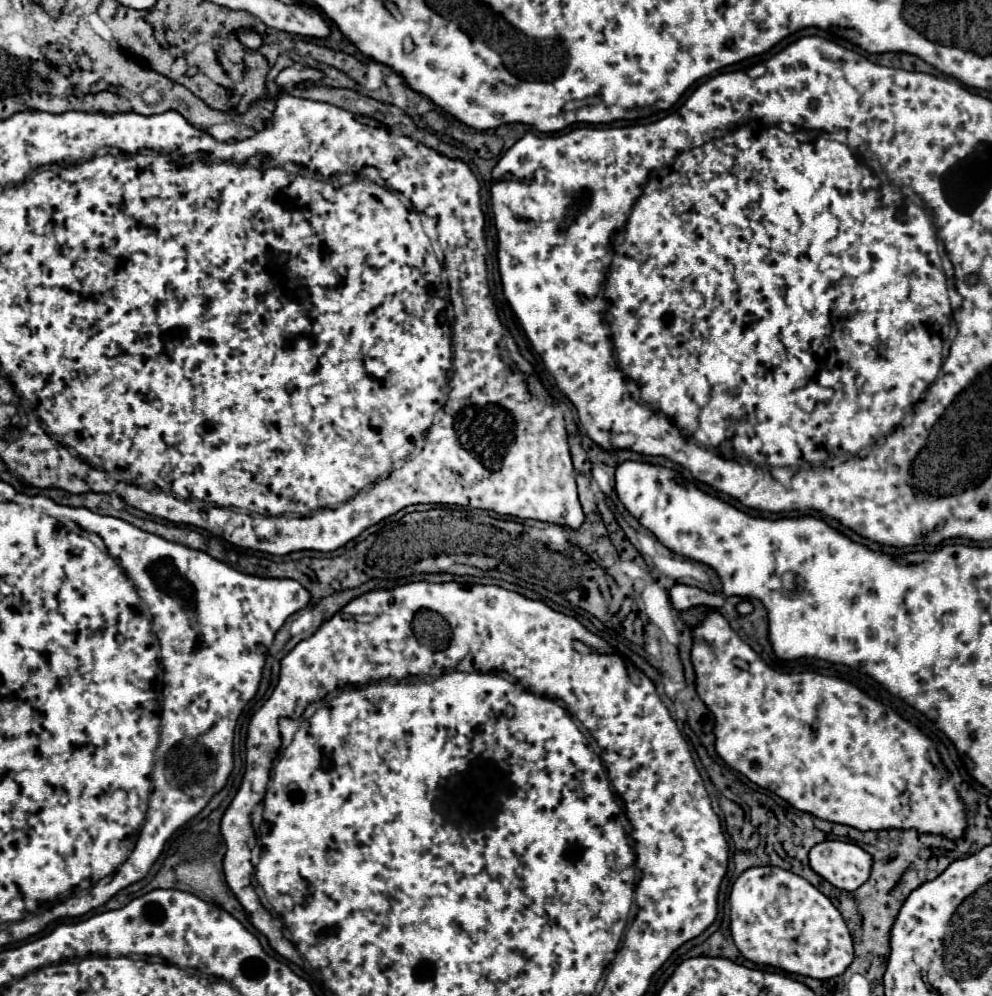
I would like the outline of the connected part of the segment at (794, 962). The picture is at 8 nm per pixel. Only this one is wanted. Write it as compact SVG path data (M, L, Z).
M751 867L743 871L731 887L729 905L733 941L739 951L757 965L769 965L787 973L799 973L815 979L829 979L843 975L853 961L853 941L841 913L821 891L791 871L783 871L779 867Z

